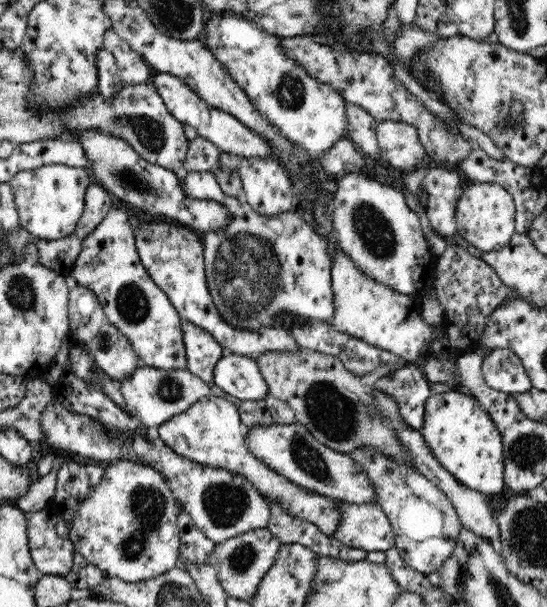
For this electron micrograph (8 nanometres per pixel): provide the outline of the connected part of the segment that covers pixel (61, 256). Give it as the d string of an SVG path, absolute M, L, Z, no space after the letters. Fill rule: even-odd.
M71 233L62 237L59 241L49 241L47 245L39 247L39 257L43 261L43 255L47 255L47 265L53 271L60 272L63 276L69 274L71 267L81 252L82 239L77 234Z

